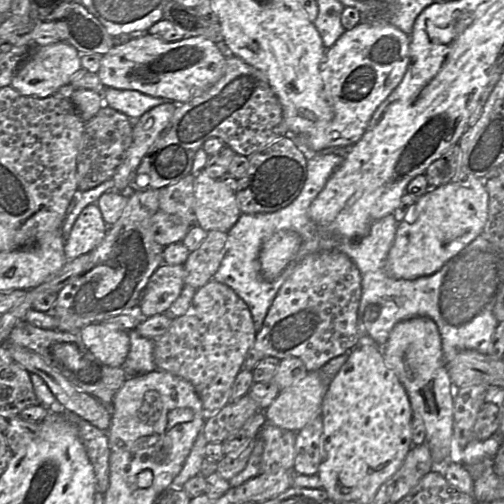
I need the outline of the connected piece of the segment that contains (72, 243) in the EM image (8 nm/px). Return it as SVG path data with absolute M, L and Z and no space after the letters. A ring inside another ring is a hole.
M97 203L86 206L65 240L64 254L67 261L90 253L102 242L108 230Z

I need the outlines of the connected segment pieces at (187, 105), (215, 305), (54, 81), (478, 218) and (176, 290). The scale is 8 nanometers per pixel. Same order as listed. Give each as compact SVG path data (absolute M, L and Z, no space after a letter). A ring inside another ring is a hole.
M227 54L221 78L190 101L177 105L167 127L143 158L126 190L120 193L160 190L177 183L191 173L196 152L211 137L222 139L237 154L250 156L286 135L290 134L282 106L265 74Z
M211 279L196 290L185 314L173 319L166 332L154 340L154 361L157 369L166 370L192 384L198 394L204 416L217 413L231 401L231 389L257 331L248 305L229 286Z
M66 42L36 46L14 74L11 86L22 95L46 98L56 94L61 86L69 84L73 74L81 67L81 54Z
M487 178L451 181L429 189L414 210L399 222L388 254L387 271L394 278L414 279L437 272L452 257L481 235L489 215Z
M162 264L141 292L139 311L143 318L163 314L179 297L185 282L183 265Z

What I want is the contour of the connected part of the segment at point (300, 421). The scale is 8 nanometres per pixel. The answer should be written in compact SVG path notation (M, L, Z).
M319 371L307 372L299 382L280 391L264 411L267 422L298 432L312 419L321 416L327 388Z

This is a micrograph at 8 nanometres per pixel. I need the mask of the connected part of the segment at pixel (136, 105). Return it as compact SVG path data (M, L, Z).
M105 88L104 105L138 120L144 113L167 100L154 97L137 90Z

